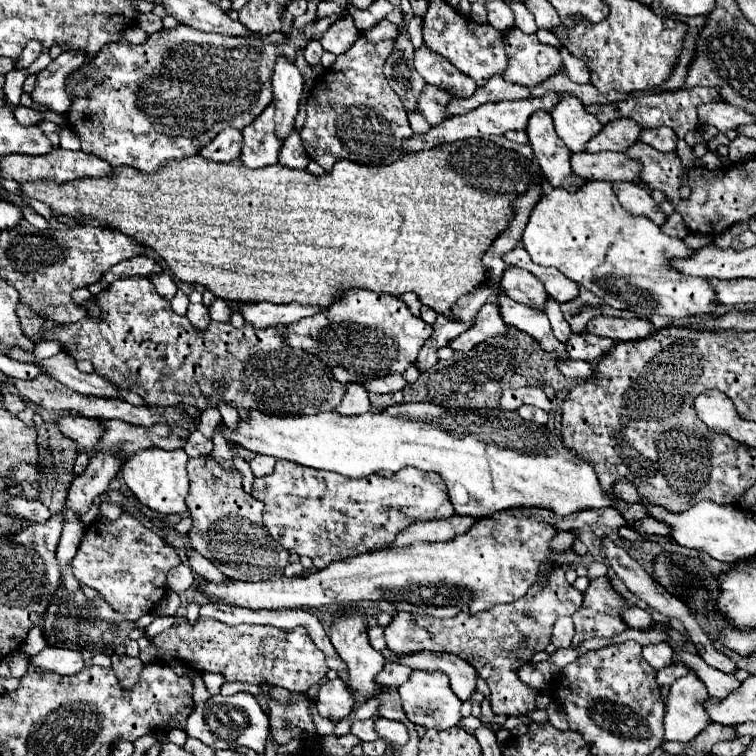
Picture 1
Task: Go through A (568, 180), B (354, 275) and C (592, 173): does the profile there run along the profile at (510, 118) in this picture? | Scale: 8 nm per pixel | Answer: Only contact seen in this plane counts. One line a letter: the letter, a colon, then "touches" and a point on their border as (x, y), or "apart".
A: touches (532, 115)
B: touches (455, 141)
C: apart

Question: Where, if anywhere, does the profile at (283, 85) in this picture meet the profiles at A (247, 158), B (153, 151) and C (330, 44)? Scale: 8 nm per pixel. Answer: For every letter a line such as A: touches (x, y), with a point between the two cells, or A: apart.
A: touches (274, 124)
B: touches (273, 73)
C: apart

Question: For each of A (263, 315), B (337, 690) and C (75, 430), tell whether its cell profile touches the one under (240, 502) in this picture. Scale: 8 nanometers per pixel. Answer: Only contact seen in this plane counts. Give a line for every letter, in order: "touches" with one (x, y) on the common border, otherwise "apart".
A: apart
B: apart
C: apart

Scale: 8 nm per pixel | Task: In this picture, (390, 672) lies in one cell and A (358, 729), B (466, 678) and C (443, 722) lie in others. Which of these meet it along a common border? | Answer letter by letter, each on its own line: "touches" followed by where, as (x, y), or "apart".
A: apart
B: touches (404, 664)
C: touches (406, 680)

